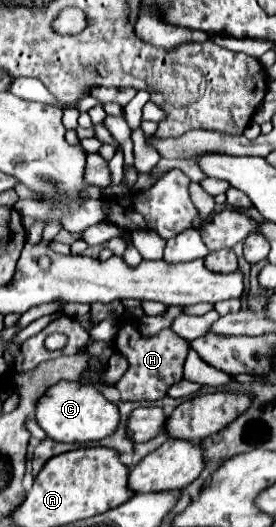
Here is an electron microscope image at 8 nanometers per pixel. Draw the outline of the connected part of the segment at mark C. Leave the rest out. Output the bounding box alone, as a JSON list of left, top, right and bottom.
[35,380,119,444]

